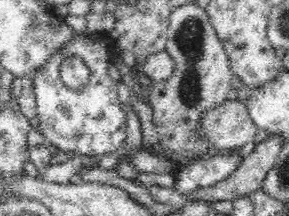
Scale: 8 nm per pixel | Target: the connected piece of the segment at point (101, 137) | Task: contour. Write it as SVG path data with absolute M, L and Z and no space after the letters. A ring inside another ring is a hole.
M84 33L75 35L69 45L55 51L47 65L33 75L31 81L34 85L38 117L36 129L45 135L46 144L54 151L94 157L113 153L126 140L129 131L126 118L128 113L118 99L117 82L109 77L111 55L105 53L109 44L109 39L104 36L87 36ZM68 56L79 56L89 66L91 79L83 89L70 89L61 82L60 66Z

